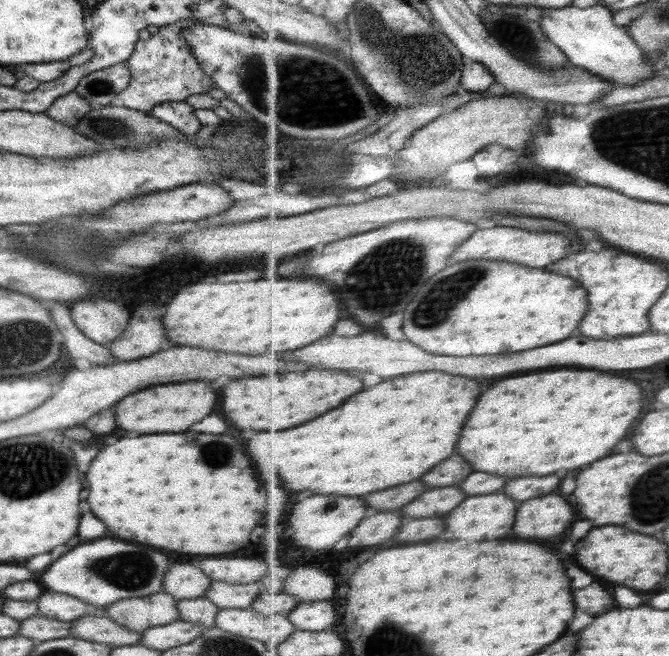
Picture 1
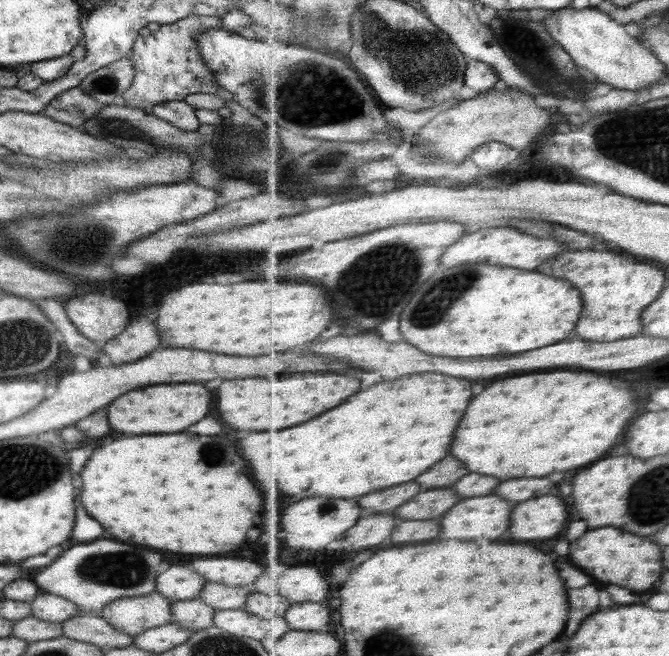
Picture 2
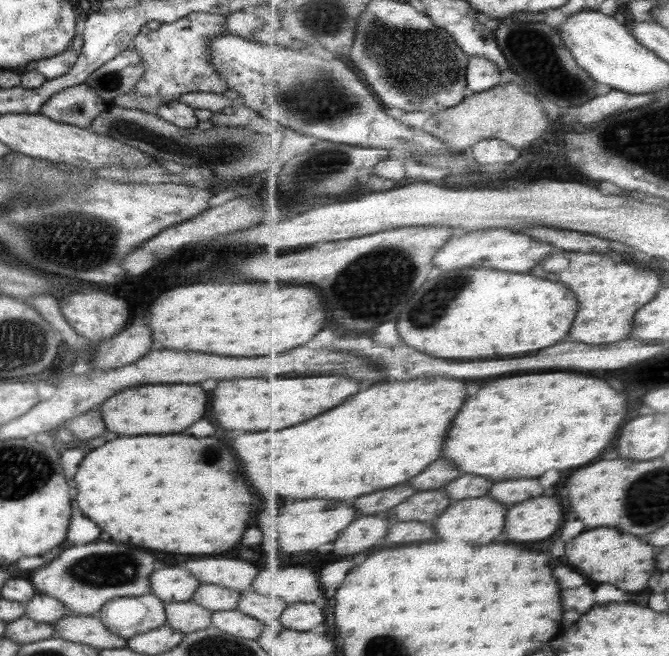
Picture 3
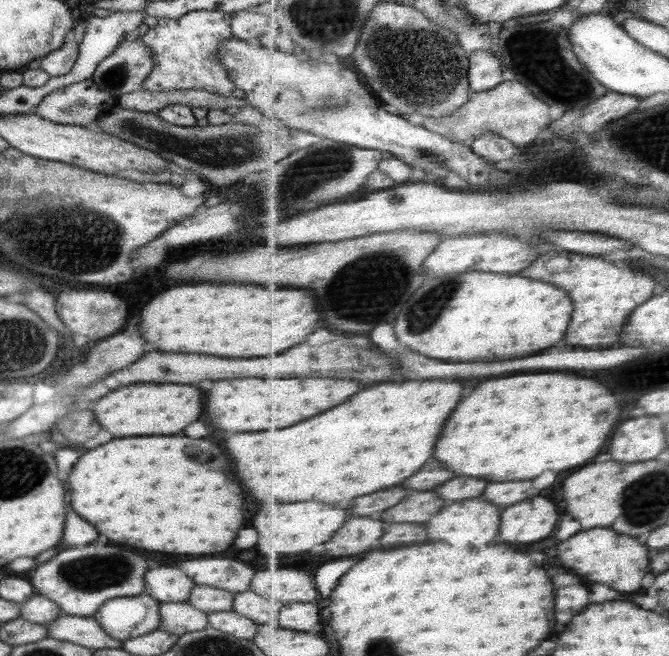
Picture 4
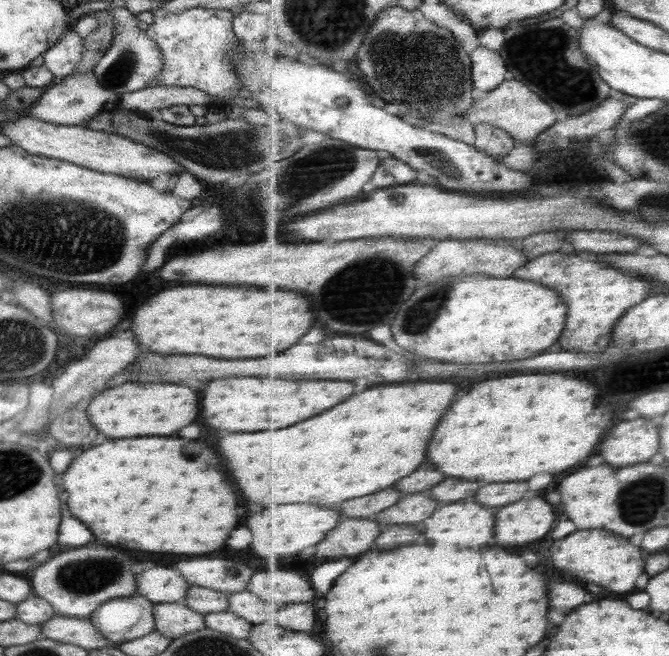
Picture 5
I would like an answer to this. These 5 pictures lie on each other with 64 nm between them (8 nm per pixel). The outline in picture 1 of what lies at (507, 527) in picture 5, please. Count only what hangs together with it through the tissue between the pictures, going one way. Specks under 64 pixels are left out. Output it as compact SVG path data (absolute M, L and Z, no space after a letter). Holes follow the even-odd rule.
M555 494L545 498L533 498L519 508L519 522L515 524L515 536L521 538L549 538L563 534L575 520L573 506Z

